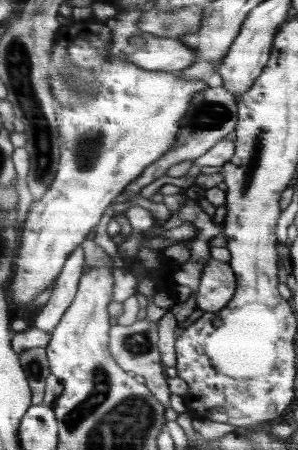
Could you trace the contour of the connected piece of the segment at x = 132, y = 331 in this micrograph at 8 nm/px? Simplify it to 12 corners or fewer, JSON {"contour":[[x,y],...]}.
{"contour":[[157,322],[113,325],[109,352],[170,408]]}

